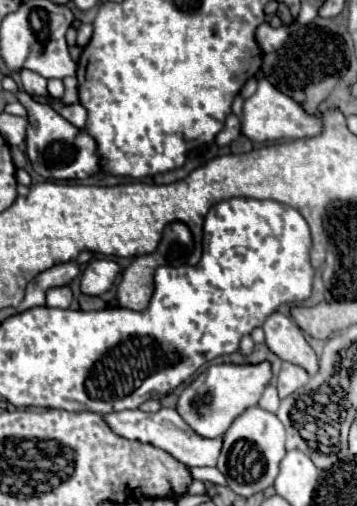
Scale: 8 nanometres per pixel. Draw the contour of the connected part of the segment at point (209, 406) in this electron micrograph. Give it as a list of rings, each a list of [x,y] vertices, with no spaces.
[[[211,365],[207,367],[179,397],[177,401],[177,413],[183,417],[183,421],[205,439],[223,437],[223,433],[229,429],[233,419],[243,413],[247,407],[257,405],[263,389],[267,387],[271,379],[271,365]]]

